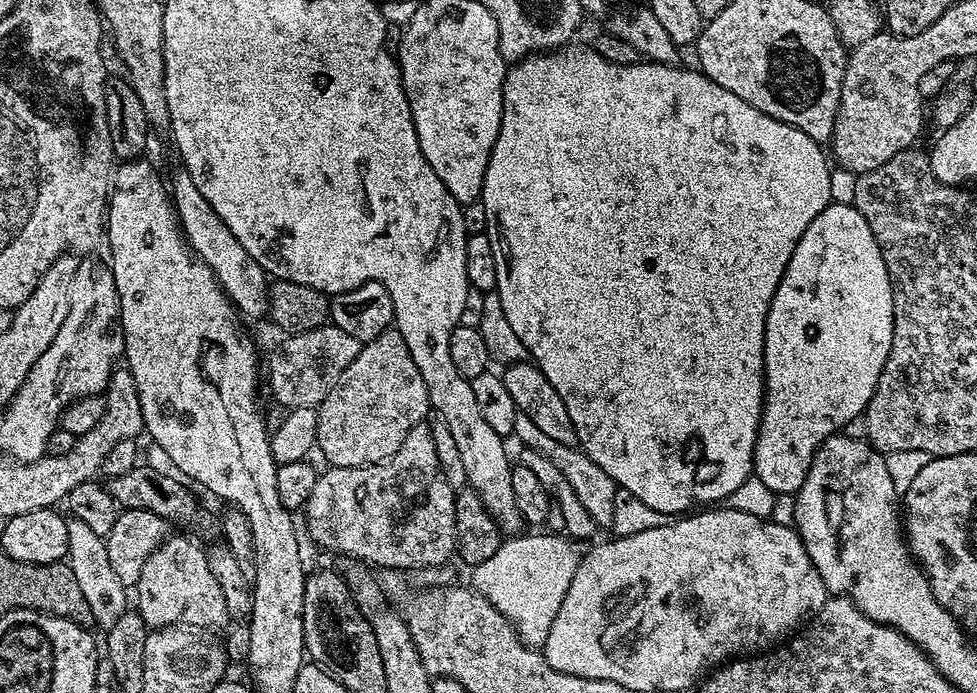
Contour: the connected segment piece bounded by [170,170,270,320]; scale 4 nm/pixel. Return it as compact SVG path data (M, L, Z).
M179 171L173 174L172 180L170 176L170 195L188 245L202 262L206 262L206 266L210 266L214 278L220 283L220 289L228 295L233 308L241 317L249 316L252 320L260 320L264 316L265 319L269 315L268 273L262 266L258 266L258 262L254 262L254 258L250 258L250 254L246 254L246 246L242 246L242 242L238 242L238 238L230 234L226 222L222 222L222 218L214 214L214 206L210 206L210 202L202 198L198 186L194 186L194 178L190 178L188 171Z

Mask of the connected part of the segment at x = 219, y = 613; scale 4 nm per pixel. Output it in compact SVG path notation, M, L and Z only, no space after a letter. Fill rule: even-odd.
M178 534L182 536L169 535L164 543L158 546L158 550L154 550L154 554L150 554L150 558L146 558L146 566L142 566L142 574L138 578L138 582L134 586L134 608L139 612L140 616L144 619L145 624L149 629L155 630L157 628L170 628L173 626L187 626L192 630L204 630L200 628L220 628L224 623L229 623L230 617L226 610L226 598L222 598L222 586L218 586L218 578L214 578L214 570L210 570L208 565L208 552L205 549L200 549L201 545L195 539L187 540L187 535Z

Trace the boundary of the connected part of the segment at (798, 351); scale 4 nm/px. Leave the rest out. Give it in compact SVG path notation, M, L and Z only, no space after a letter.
M833 202L806 226L802 238L798 238L798 246L794 246L794 254L790 254L790 262L780 279L778 290L774 290L774 298L768 304L768 313L764 319L764 413L760 415L760 431L751 445L751 471L758 478L762 478L765 486L781 497L791 497L800 491L802 482L806 482L808 467L812 465L814 454L826 438L837 435L847 429L851 420L857 419L868 407L870 398L878 386L878 378L882 374L882 366L886 366L886 358L890 354L892 335L894 334L894 298L892 297L892 283L890 274L886 270L886 262L882 258L882 250L878 250L878 242L866 226L866 218L862 218L860 211L851 203L839 204Z

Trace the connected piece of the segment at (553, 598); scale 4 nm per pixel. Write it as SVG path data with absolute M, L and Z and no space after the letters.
M524 535L501 539L498 551L471 569L470 584L510 621L527 647L539 649L550 634L550 626L554 626L554 618L558 618L562 598L574 582L582 556L563 535Z

